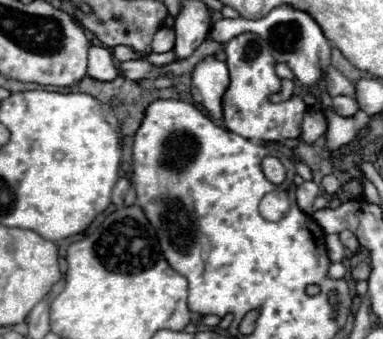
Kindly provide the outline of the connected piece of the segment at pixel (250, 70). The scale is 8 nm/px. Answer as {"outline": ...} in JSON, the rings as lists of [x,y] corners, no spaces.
{"outline":[[[241,34],[225,44],[227,68],[231,82],[223,94],[223,124],[229,132],[247,140],[283,142],[299,138],[301,122],[307,106],[301,96],[291,96],[285,102],[271,102],[269,96],[281,90],[281,78],[275,76],[275,58],[269,54],[269,46],[257,38],[257,34]]]}

